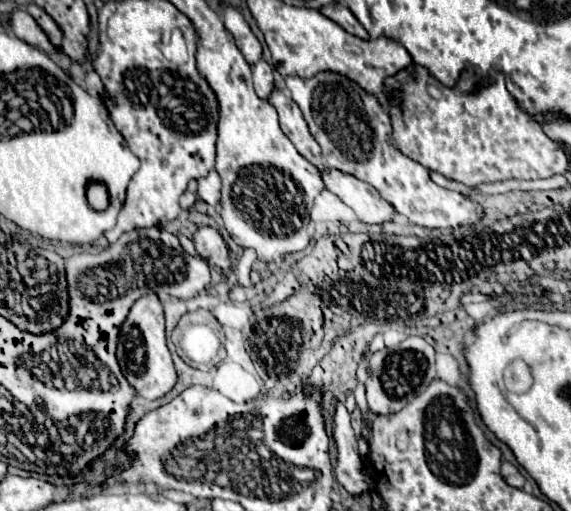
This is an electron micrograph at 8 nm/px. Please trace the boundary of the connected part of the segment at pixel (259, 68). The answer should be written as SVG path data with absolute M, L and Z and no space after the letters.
M257 61L253 67L253 85L255 85L255 91L261 99L267 99L269 93L273 91L273 73L271 73L271 67L267 61Z

